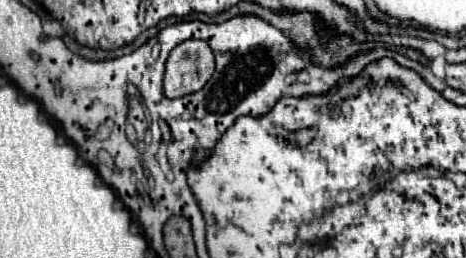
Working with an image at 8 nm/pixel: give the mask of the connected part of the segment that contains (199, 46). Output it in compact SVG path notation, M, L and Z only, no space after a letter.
M186 40L178 44L168 62L164 76L164 94L180 98L204 88L214 74L214 54L204 40Z

